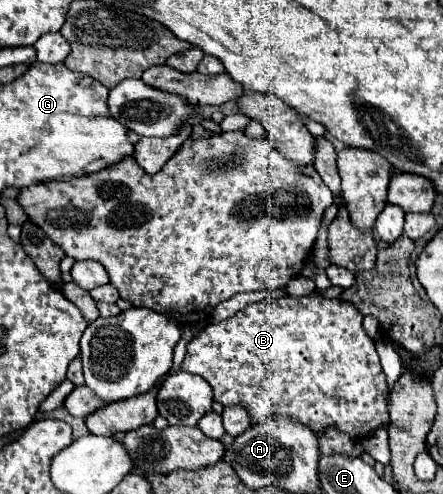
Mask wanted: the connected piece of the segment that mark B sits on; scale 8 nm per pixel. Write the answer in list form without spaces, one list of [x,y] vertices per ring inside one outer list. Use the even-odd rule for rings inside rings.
[[[318,292],[302,298],[264,298],[228,320],[202,328],[186,346],[182,370],[208,380],[214,402],[220,402],[224,408],[238,404],[248,410],[252,424],[280,414],[306,424],[318,438],[330,426],[350,438],[362,438],[378,428],[388,428],[386,376],[374,340],[366,334],[362,320],[364,316],[352,304],[338,298],[324,298]]]

